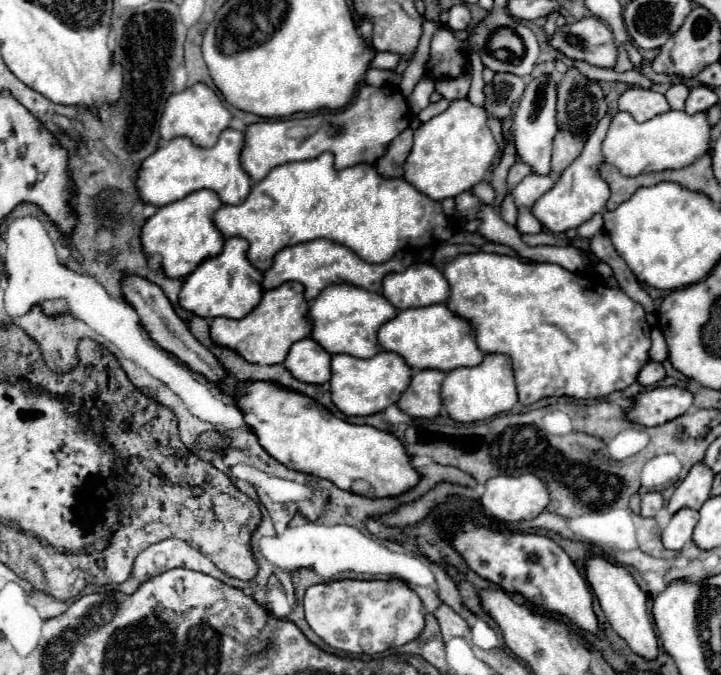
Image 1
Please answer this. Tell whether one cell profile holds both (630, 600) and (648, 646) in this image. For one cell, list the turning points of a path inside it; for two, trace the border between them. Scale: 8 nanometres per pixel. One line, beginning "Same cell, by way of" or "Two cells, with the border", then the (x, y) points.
Same cell, by way of (642, 624)

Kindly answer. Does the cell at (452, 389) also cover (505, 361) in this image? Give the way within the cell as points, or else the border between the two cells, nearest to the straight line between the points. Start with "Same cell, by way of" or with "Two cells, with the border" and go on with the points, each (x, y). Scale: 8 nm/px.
Same cell, by way of (467, 397)

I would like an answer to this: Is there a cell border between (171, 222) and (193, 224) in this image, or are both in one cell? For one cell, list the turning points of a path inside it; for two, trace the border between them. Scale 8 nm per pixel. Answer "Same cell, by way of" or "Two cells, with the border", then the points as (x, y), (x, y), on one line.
Same cell, by way of (180, 226)

